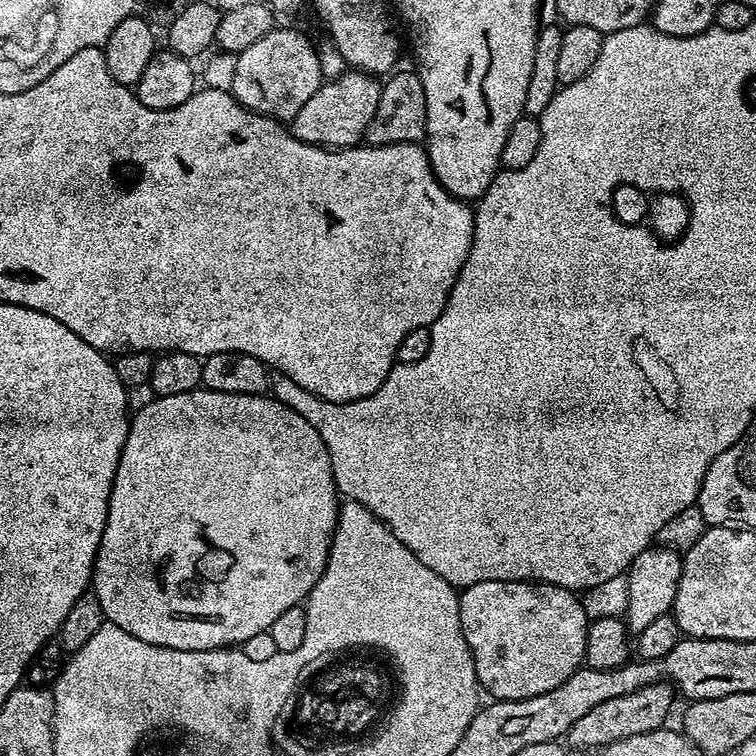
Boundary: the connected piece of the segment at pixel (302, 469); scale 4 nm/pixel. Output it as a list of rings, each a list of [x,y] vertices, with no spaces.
[[[201,386],[186,394],[156,396],[152,398],[149,404],[142,405],[137,412],[135,409],[134,415],[131,417],[126,442],[122,446],[122,454],[118,462],[118,470],[114,474],[114,486],[110,494],[110,506],[106,518],[106,530],[102,530],[102,542],[96,551],[96,564],[92,567],[90,590],[96,595],[98,602],[102,602],[102,614],[105,621],[126,630],[126,634],[134,634],[134,638],[142,638],[142,642],[150,642],[154,646],[166,646],[170,650],[194,650],[195,652],[198,650],[214,650],[215,648],[236,648],[244,644],[246,638],[254,638],[254,634],[262,634],[270,626],[274,626],[277,618],[285,610],[290,610],[290,606],[298,606],[307,601],[310,590],[314,590],[318,578],[322,578],[322,570],[326,570],[326,562],[332,545],[332,535],[336,533],[336,515],[340,513],[340,505],[341,501],[338,499],[334,470],[330,466],[330,454],[326,450],[326,442],[322,442],[322,438],[318,438],[318,430],[314,430],[314,426],[310,426],[310,422],[306,422],[306,418],[302,418],[302,414],[294,414],[294,410],[290,410],[282,402],[273,400],[271,395],[222,394]]]

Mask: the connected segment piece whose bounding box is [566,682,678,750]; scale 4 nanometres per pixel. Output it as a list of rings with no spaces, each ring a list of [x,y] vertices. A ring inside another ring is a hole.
[[[661,682],[642,686],[642,690],[634,690],[634,694],[622,694],[620,698],[598,702],[598,706],[590,710],[590,714],[585,714],[582,718],[578,718],[578,722],[574,722],[566,737],[567,743],[573,749],[576,747],[600,750],[606,744],[630,738],[633,734],[646,734],[650,730],[658,730],[669,723],[668,715],[672,712],[672,703],[675,700],[678,700],[678,696],[673,685]]]

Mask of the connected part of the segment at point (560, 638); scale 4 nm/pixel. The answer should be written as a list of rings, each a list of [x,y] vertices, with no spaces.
[[[491,580],[463,589],[460,597],[460,621],[466,646],[472,651],[476,683],[489,692],[493,701],[534,698],[562,686],[570,674],[584,664],[589,619],[581,597],[571,588],[559,588],[530,580]]]

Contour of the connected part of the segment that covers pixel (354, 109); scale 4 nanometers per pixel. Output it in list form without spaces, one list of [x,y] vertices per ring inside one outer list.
[[[349,70],[338,78],[325,80],[314,95],[306,101],[306,106],[294,114],[290,121],[290,131],[294,138],[319,148],[355,148],[364,140],[366,126],[378,110],[381,81],[377,77],[359,70]]]

